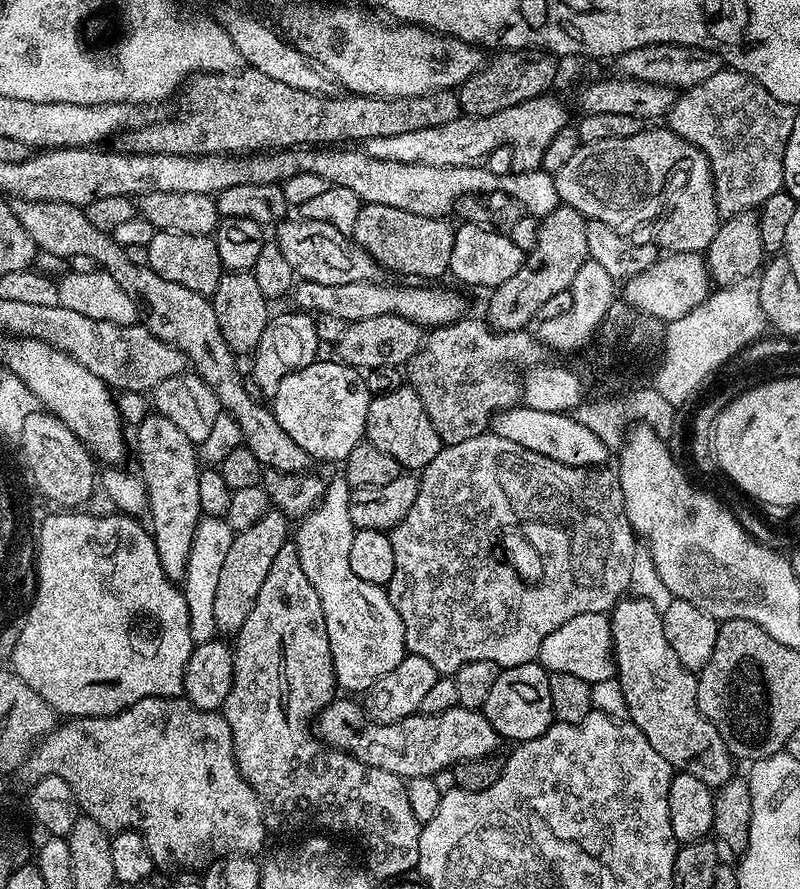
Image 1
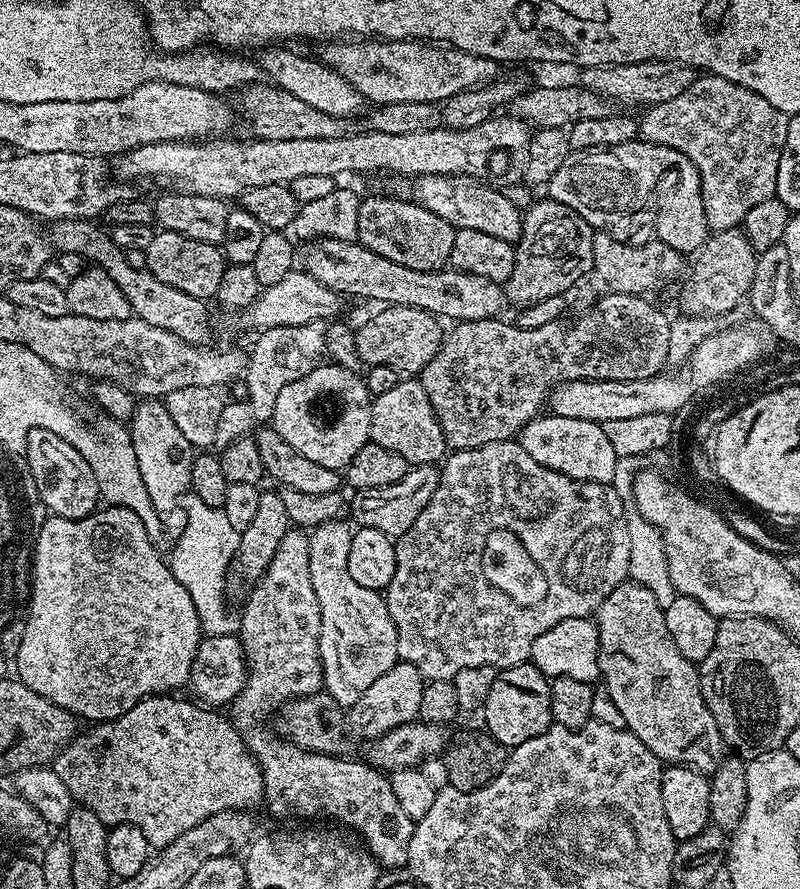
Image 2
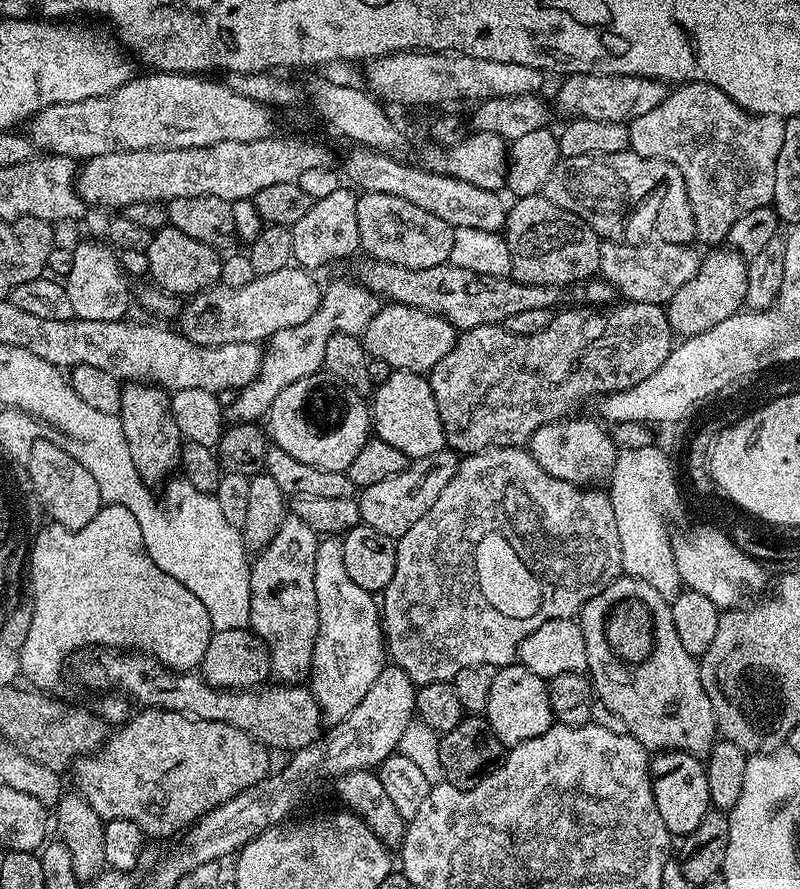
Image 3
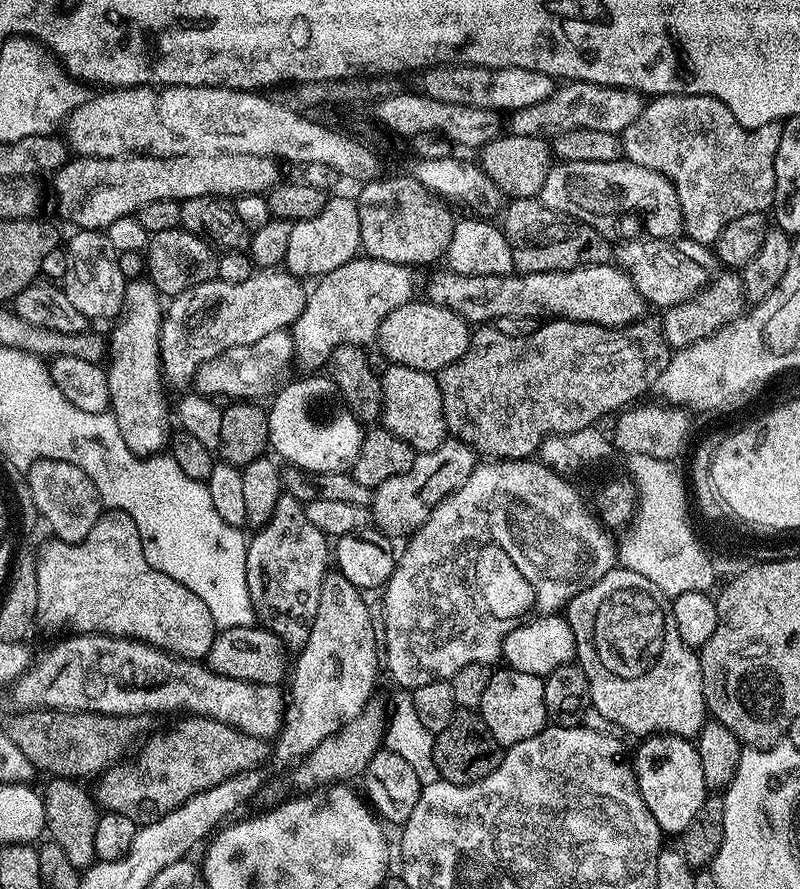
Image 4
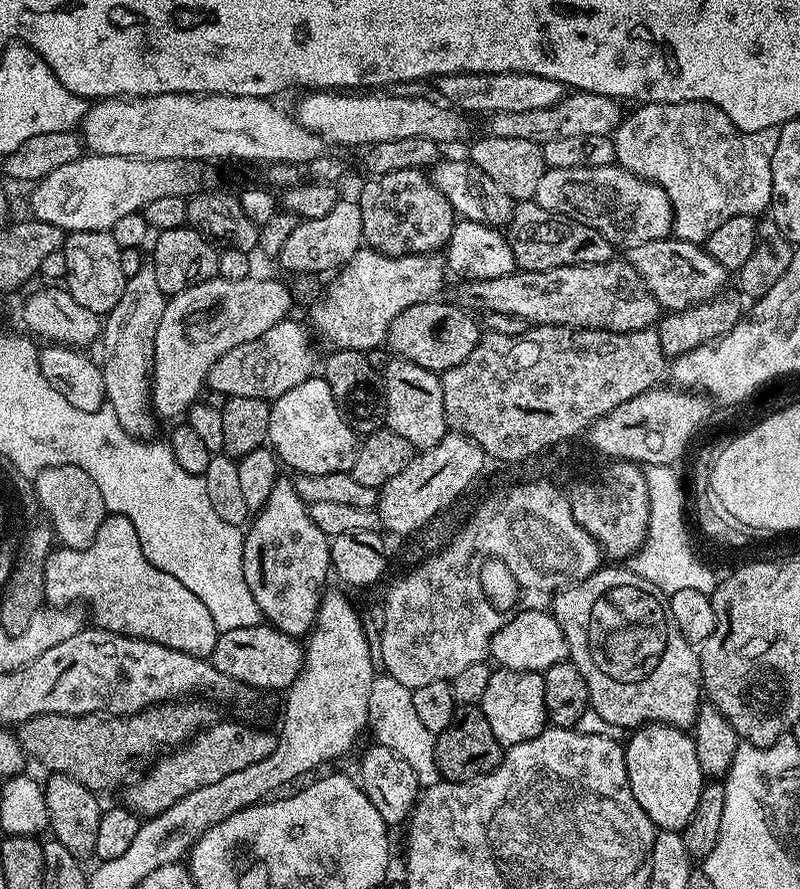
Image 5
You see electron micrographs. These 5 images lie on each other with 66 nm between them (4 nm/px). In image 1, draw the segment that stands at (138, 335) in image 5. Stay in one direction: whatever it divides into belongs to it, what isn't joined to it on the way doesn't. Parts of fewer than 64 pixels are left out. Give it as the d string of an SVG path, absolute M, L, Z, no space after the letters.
M149 414L141 424L134 428L136 434L136 460L140 463L138 475L144 481L144 488L148 491L148 512L156 515L164 523L164 532L158 530L152 532L152 540L158 550L158 562L162 562L162 570L174 582L184 580L188 569L190 550L194 542L196 526L202 519L200 503L198 502L198 478L200 477L201 463L198 459L197 445L192 443L170 418L159 414Z

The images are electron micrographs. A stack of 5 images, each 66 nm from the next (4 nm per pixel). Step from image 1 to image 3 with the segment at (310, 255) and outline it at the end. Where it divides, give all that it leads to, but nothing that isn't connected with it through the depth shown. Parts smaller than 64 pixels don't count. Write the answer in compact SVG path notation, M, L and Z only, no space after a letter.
M364 258L354 276L385 301L444 316L458 330L487 324L503 325L504 320L513 314L552 308L557 292L555 287L546 284L523 284L506 276L487 276L474 270L462 270L462 266L449 263L426 266L426 270L410 270L385 260Z

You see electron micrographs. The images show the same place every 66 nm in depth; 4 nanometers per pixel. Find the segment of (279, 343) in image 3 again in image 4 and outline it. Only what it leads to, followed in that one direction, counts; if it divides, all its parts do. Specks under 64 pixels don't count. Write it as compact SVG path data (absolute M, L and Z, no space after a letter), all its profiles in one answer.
M357 258L346 262L346 266L338 266L338 270L330 270L330 274L319 277L316 284L307 293L302 314L292 323L290 335L292 338L292 350L294 364L308 374L323 369L328 363L330 354L340 344L359 344L368 346L376 339L380 332L382 318L390 314L398 306L409 303L413 299L411 267L402 264L391 264L371 258Z

